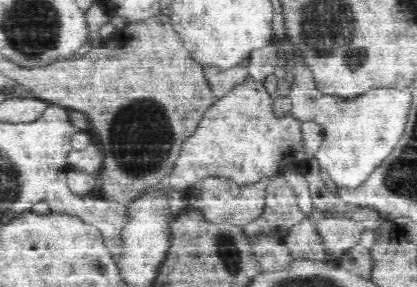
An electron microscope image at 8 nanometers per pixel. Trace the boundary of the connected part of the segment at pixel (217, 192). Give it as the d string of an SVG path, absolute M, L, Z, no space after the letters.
M206 178L191 184L181 192L185 201L182 214L196 212L207 224L229 224L229 226L243 226L261 216L265 207L266 188L269 180L251 184L251 186L237 186L237 184L222 178Z

